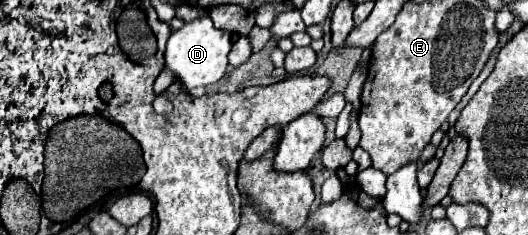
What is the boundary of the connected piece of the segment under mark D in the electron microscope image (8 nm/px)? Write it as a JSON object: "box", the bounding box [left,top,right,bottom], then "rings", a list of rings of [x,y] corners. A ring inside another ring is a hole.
{"box":[154,17,232,95],"rings":[[[202,17],[202,19],[196,19],[192,23],[186,23],[182,29],[174,31],[168,39],[166,53],[164,53],[166,63],[164,63],[164,69],[154,83],[154,93],[158,95],[158,93],[166,91],[176,81],[182,85],[184,91],[220,81],[228,69],[230,47],[232,47],[230,33],[216,29],[210,17]]]}

